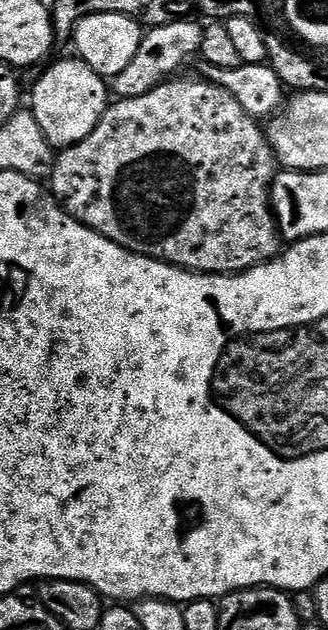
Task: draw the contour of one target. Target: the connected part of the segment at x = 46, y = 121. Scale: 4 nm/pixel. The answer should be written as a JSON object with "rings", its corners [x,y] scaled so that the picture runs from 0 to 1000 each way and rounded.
{"rings":[[[232,90],[162,100],[113,125],[101,138],[95,175],[131,217],[168,237],[195,237],[253,224],[302,198],[338,163],[338,144],[323,127],[290,110],[268,106]]]}

